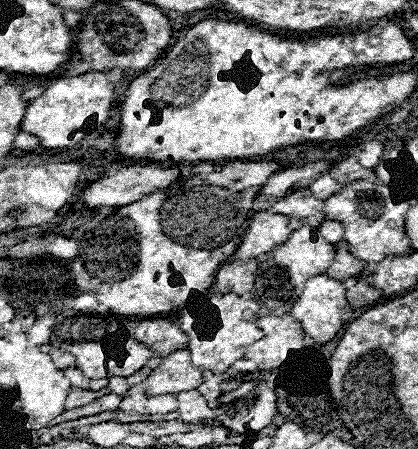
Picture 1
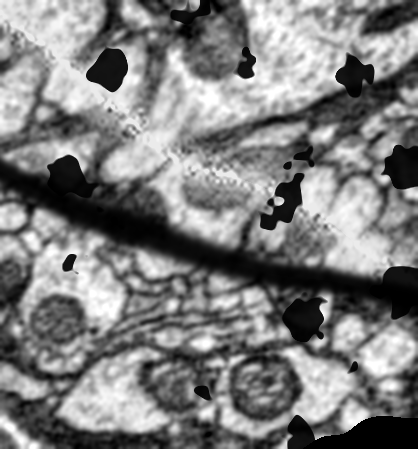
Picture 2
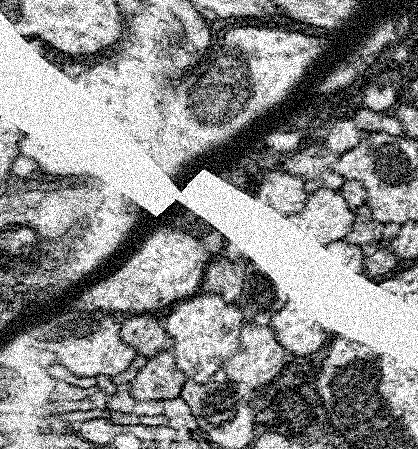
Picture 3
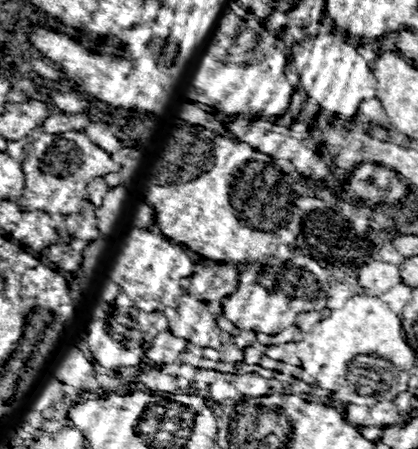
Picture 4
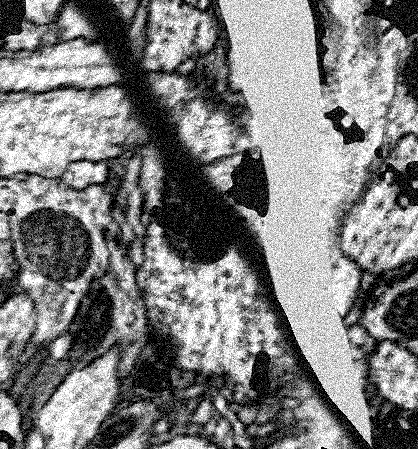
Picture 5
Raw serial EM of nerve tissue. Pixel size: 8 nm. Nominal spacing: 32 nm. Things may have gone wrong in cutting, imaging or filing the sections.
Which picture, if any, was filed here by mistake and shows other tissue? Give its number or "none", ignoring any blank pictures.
5

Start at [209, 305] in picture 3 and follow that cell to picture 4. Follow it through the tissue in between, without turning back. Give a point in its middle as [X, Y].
[146, 265]

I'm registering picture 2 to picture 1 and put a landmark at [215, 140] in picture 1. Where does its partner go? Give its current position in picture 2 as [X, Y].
[256, 103]

